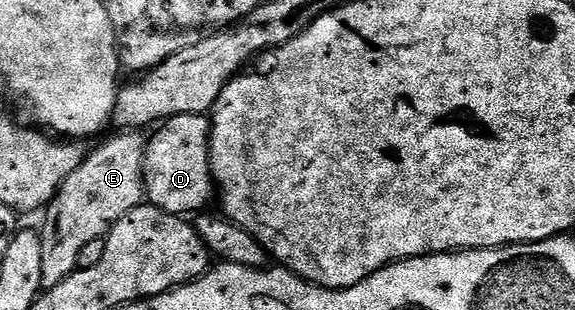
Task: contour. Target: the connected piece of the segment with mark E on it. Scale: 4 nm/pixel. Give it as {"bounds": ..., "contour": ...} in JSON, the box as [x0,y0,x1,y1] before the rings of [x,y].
{"bounds":[39,130,147,287],"contour":[[[121,130],[102,146],[90,149],[84,160],[65,178],[57,197],[44,211],[45,223],[39,226],[43,244],[42,287],[63,284],[77,269],[79,252],[91,240],[105,238],[113,225],[127,212],[142,205],[145,198],[145,147],[147,138],[141,130]]]}

